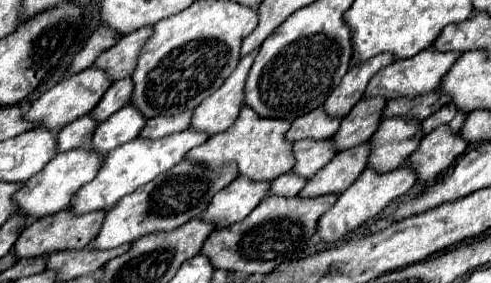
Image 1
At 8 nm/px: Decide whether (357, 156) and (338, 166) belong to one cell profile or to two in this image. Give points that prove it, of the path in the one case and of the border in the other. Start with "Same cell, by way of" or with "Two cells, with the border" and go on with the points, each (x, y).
Same cell, by way of (352, 163)

